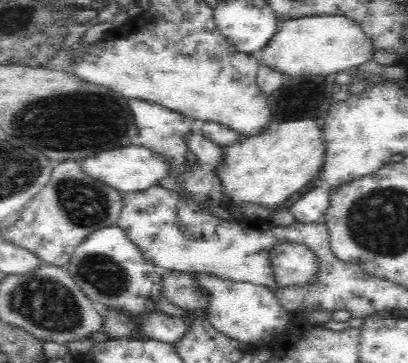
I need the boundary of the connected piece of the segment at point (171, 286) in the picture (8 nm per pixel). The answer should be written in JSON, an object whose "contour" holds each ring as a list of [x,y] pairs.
{"contour":[[[168,271],[160,275],[161,297],[163,300],[190,311],[203,310],[206,306],[206,293],[194,282],[190,274],[179,271]]]}

